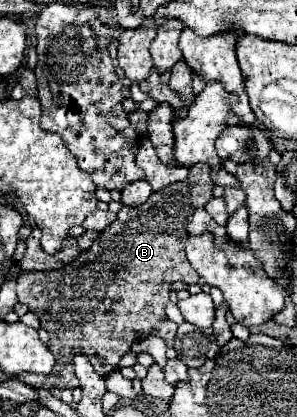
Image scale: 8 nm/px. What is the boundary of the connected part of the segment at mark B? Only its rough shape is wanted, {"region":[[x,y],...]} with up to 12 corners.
{"region":[[210,167],[122,207],[58,271],[20,273],[56,357],[46,389],[108,375],[136,339],[172,347],[172,283],[200,279],[186,221]]}

